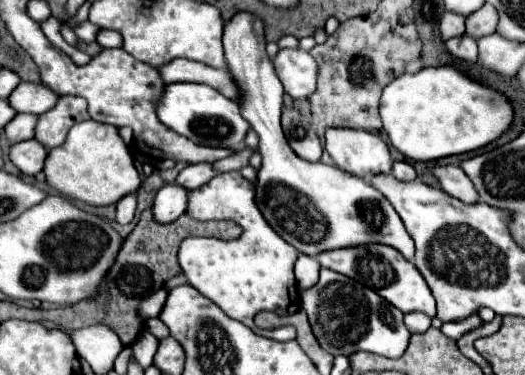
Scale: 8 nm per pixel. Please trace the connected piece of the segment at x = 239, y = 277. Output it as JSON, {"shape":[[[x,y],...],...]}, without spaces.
{"shape":[[[239,171],[219,173],[199,189],[189,191],[189,203],[185,211],[195,221],[231,219],[243,227],[243,233],[235,241],[219,241],[209,237],[189,237],[179,247],[179,265],[189,281],[201,295],[219,305],[229,317],[247,325],[253,333],[275,339],[295,339],[295,327],[257,329],[253,317],[259,311],[273,311],[277,315],[291,315],[301,309],[301,299],[293,275],[299,251],[289,247],[263,219],[255,205],[255,185],[247,181]]]}

